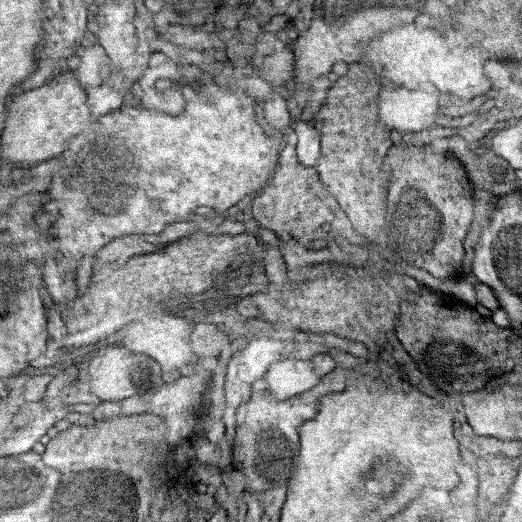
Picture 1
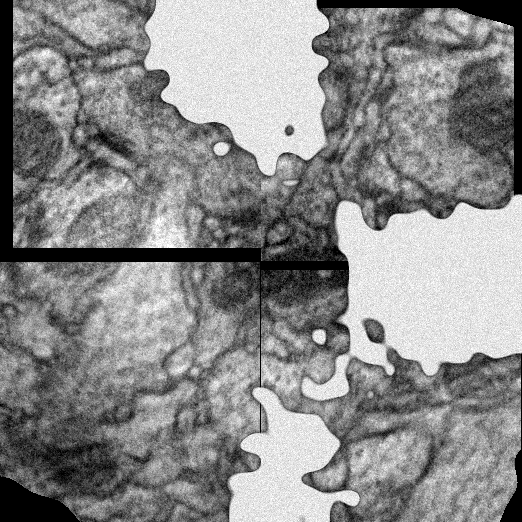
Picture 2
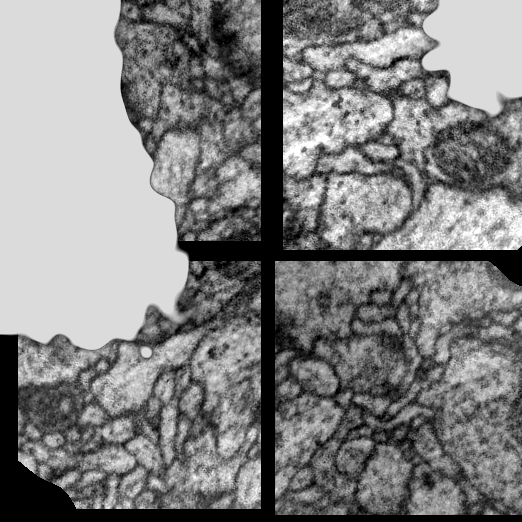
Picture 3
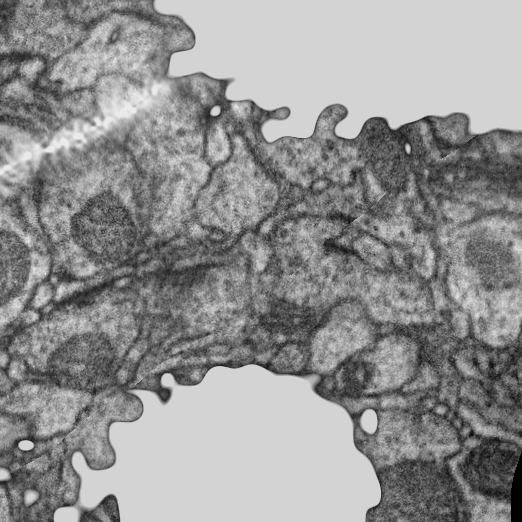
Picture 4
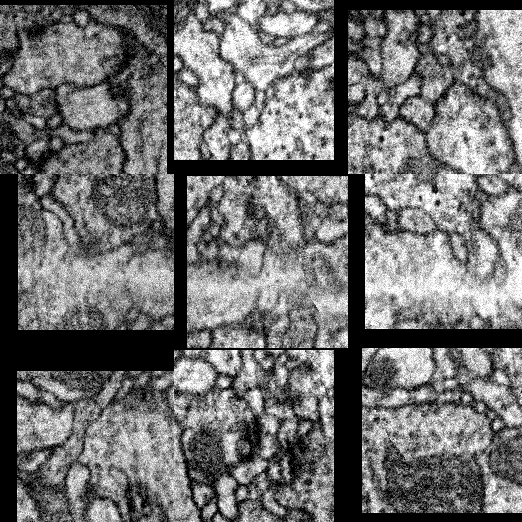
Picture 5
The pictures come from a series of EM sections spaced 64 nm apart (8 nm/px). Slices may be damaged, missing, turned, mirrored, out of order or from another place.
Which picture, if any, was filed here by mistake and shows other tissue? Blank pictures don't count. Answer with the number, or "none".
none

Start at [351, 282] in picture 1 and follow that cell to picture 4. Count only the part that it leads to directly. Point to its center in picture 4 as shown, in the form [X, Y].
[211, 299]

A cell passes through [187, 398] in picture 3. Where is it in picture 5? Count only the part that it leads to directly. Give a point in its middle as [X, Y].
[261, 65]

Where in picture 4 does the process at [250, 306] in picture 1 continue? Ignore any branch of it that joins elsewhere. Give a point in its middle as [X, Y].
[261, 339]

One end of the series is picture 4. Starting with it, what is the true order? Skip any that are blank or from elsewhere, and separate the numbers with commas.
4, 1, 5, 2, 3

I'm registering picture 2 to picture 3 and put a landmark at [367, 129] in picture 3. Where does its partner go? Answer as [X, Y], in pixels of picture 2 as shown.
[376, 383]

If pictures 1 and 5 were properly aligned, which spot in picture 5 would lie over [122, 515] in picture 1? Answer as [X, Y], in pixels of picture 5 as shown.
[401, 474]

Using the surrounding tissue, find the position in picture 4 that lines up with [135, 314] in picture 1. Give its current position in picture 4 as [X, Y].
[356, 313]

